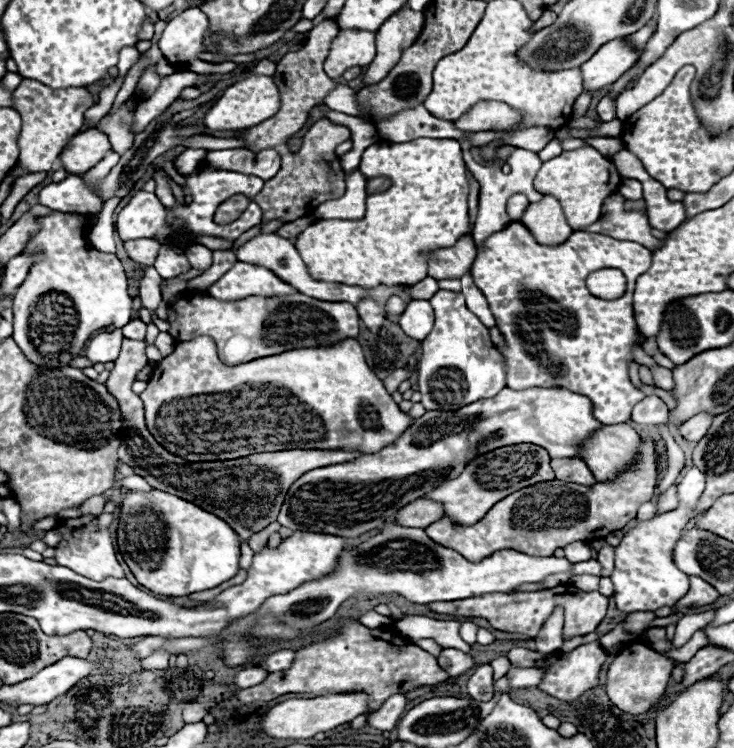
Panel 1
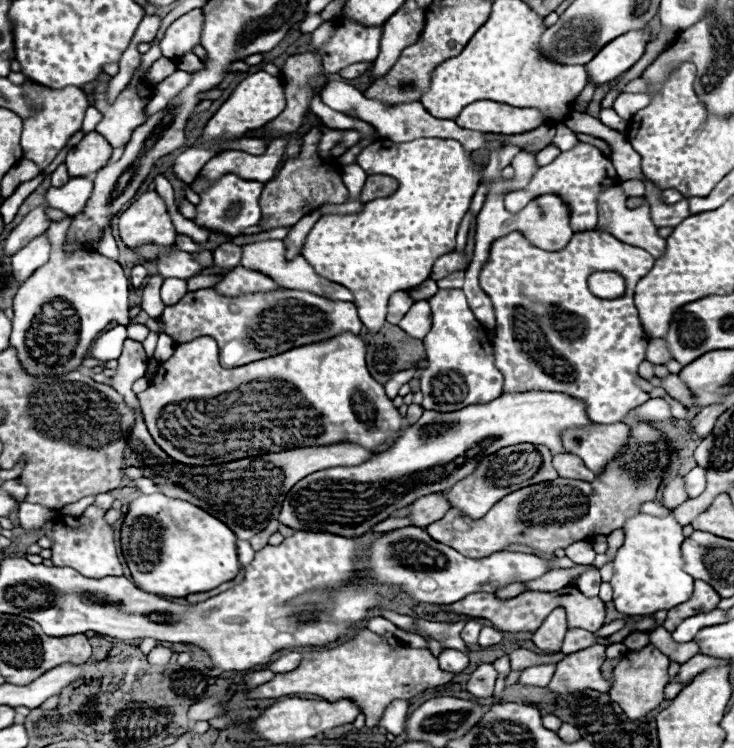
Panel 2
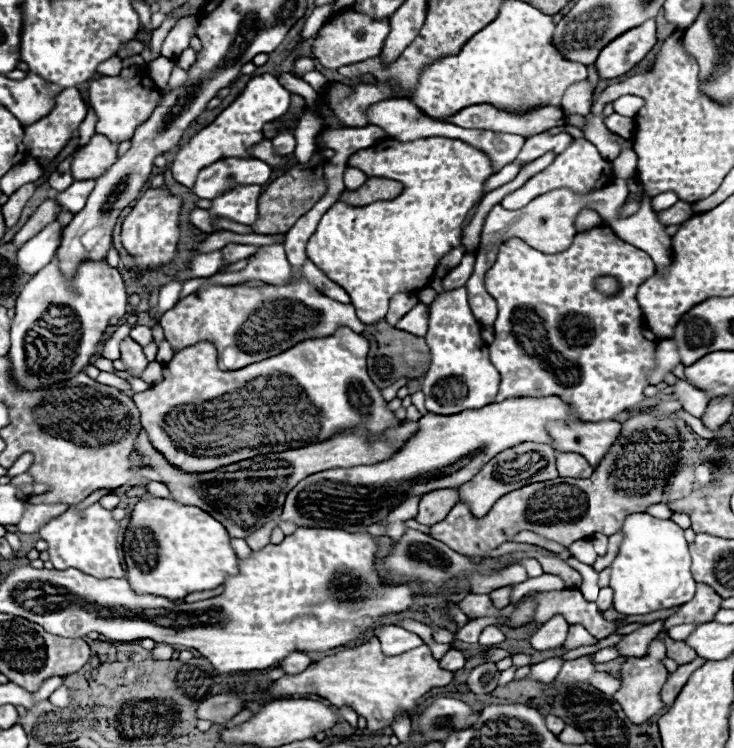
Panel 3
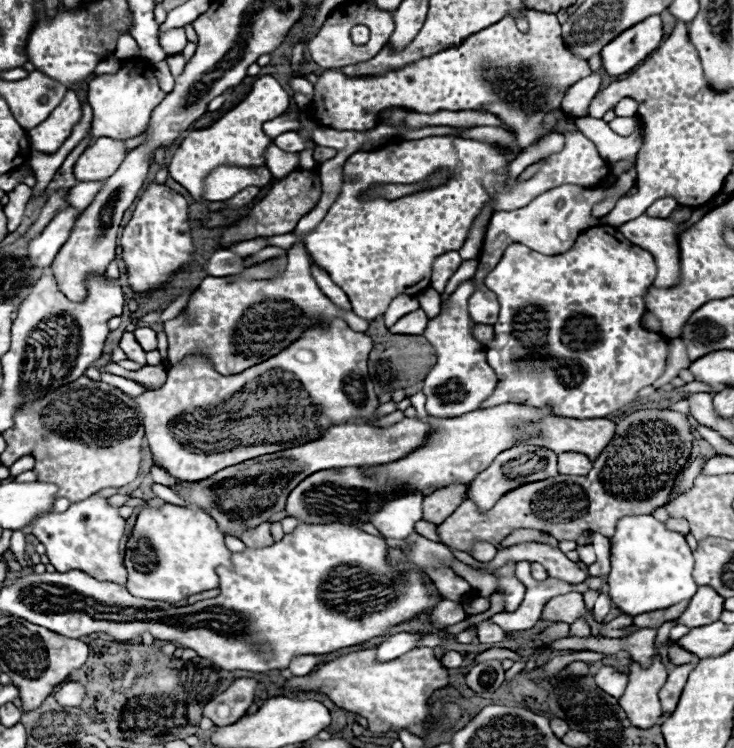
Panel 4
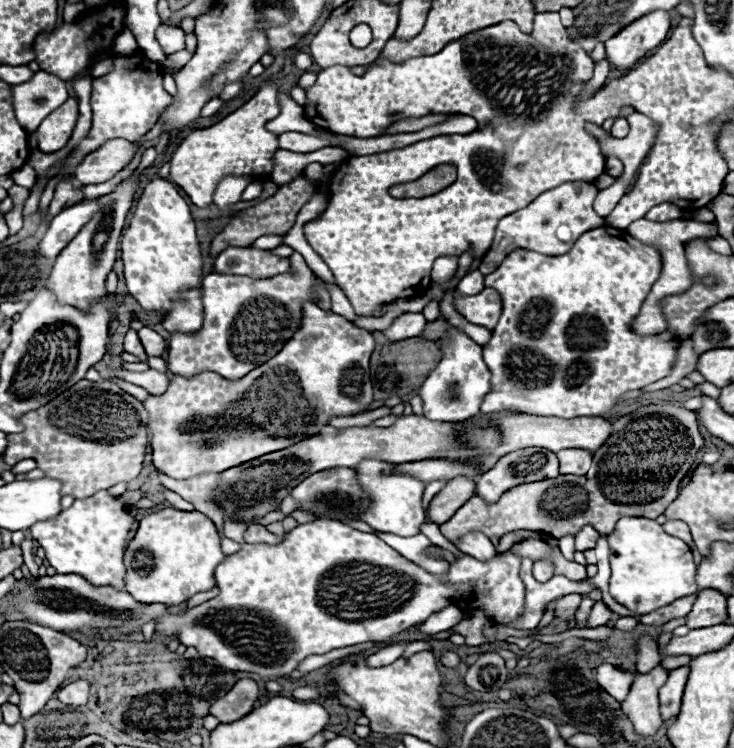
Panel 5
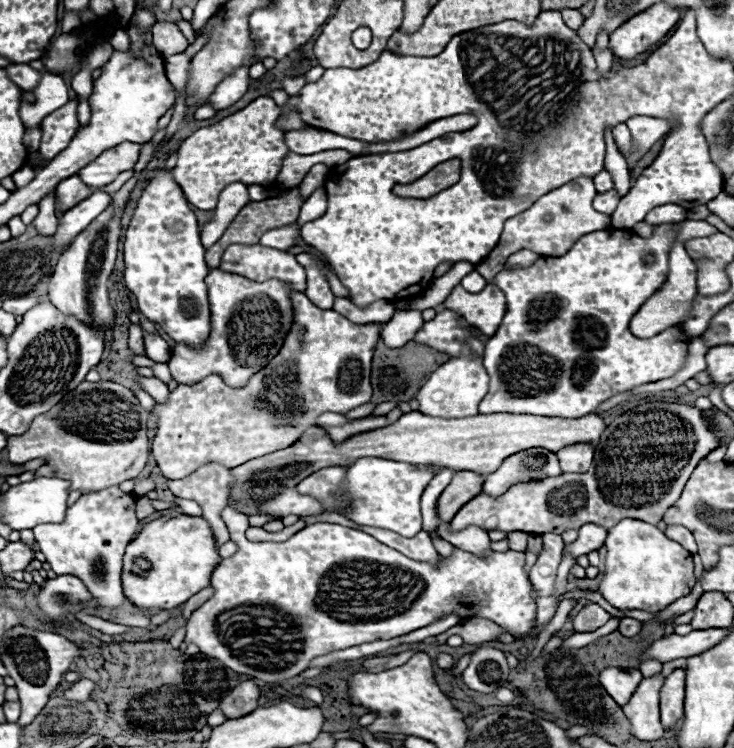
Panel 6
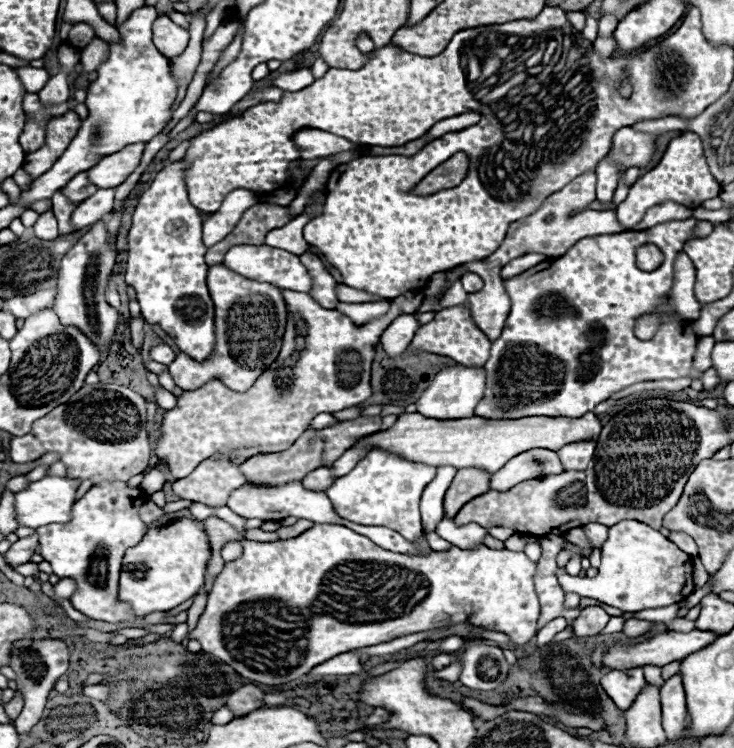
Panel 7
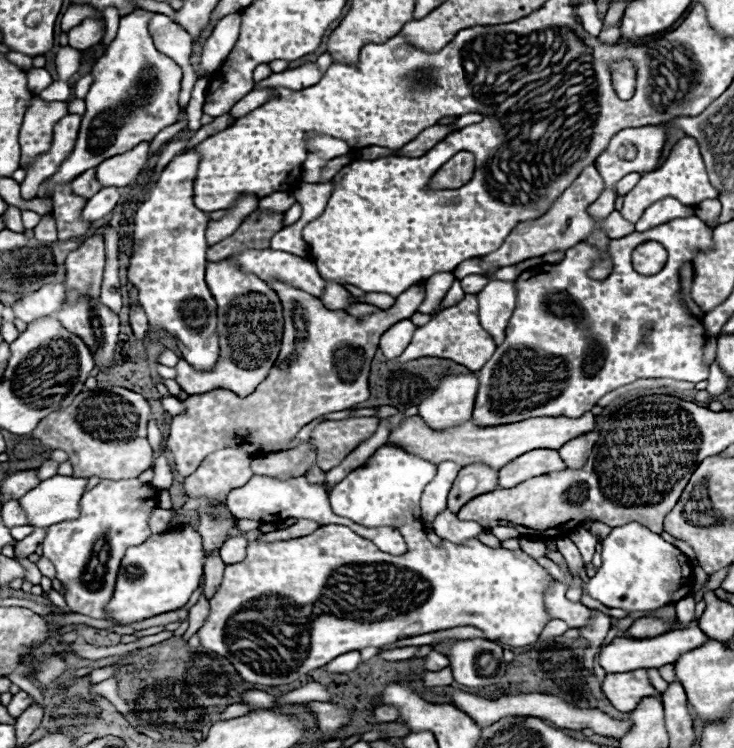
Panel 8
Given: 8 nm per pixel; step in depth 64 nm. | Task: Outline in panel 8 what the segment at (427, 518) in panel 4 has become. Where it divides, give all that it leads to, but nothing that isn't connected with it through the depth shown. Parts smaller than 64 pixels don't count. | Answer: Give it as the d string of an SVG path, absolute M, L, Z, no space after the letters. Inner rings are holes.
M470 464L458 472L458 478L452 484L448 494L448 510L458 512L474 496L492 492L498 488L496 470L486 468L486 464Z

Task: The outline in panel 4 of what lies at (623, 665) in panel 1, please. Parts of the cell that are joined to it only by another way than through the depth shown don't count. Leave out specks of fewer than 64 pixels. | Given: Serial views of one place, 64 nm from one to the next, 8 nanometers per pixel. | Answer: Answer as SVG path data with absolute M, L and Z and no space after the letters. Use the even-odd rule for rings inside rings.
M666 622L658 628L658 636L654 642L656 654L648 668L642 668L638 662L632 662L628 666L628 684L624 694L618 698L618 704L622 706L630 722L638 728L654 726L662 714L658 692L666 682L668 670L660 662L660 648L668 642L668 632L672 626L672 622Z

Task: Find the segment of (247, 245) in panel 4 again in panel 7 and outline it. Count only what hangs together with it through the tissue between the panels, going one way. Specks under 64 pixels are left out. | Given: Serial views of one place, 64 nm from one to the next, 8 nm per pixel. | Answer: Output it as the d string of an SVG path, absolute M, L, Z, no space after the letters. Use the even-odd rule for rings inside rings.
M296 216L294 220L290 220L290 224L282 226L282 228L274 228L266 234L264 244L272 246L272 248L282 248L286 252L294 252L296 256L304 254L308 244L302 238L302 228L304 224L310 220L310 216Z

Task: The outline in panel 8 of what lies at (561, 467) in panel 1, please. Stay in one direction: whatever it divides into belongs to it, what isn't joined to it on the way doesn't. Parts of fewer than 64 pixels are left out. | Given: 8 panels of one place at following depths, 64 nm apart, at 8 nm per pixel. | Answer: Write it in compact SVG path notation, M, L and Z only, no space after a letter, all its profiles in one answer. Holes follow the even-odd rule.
M590 432L588 436L578 436L578 440L570 440L570 444L564 444L558 452L560 458L568 468L582 468L596 444L598 432Z

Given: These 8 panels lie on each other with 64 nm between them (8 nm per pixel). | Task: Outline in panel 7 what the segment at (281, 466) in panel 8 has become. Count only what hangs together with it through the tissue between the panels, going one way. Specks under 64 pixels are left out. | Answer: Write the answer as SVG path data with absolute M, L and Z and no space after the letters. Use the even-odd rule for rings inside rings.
M316 430L304 432L288 450L284 452L274 452L270 456L254 456L250 460L246 460L244 464L240 464L240 472L246 476L248 484L260 484L260 486L282 486L288 482L298 482L302 480L306 474L310 474L312 470L320 468L324 464L324 440L316 438Z

